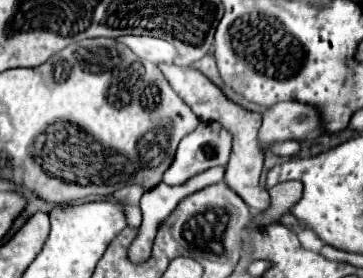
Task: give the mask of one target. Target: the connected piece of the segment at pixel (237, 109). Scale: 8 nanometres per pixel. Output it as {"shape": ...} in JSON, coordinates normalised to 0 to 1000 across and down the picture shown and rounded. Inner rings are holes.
{"shape":[[[433,227],[433,241],[449,255],[455,284],[477,313],[477,327],[488,327],[488,342],[526,385],[526,399],[554,435],[598,435],[598,442],[609,442],[609,457],[620,457],[642,486],[642,543],[636,543],[636,572],[631,572],[631,594],[625,594],[620,658],[631,658],[631,673],[694,755],[725,759],[736,752],[744,737],[741,694],[727,673],[713,673],[713,644],[708,644],[719,629],[719,608],[725,608],[725,558],[719,558],[713,522],[708,522],[708,471],[719,457],[719,406],[680,399],[675,385],[625,356],[620,335],[592,299],[581,299],[532,234],[493,241],[493,234],[477,234],[477,227]]]}

